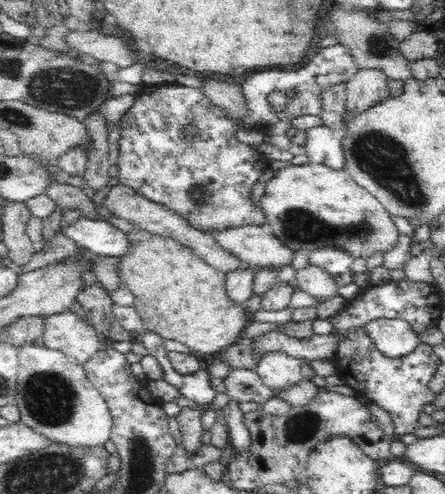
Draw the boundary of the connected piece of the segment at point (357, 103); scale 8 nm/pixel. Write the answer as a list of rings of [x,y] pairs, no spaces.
[[[358,69],[358,72],[345,82],[346,108],[344,108],[344,116],[348,116],[348,113],[362,112],[381,100],[387,99],[389,97],[388,84],[389,80],[384,71],[378,69]]]

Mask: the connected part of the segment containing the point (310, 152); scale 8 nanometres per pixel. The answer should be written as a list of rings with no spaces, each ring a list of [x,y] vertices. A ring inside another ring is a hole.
[[[314,126],[306,130],[306,155],[311,162],[323,162],[334,170],[345,170],[345,153],[340,134],[326,126]]]

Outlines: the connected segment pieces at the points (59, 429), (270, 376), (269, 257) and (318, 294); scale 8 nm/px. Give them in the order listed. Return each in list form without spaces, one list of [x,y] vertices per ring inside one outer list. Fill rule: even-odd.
[[[28,343],[17,349],[19,358],[17,406],[21,422],[56,443],[78,447],[102,446],[109,439],[112,430],[112,413],[100,391],[88,379],[84,367],[72,364],[64,353],[53,351],[44,345]]]
[[[270,351],[258,361],[256,372],[264,381],[264,385],[276,394],[303,379],[300,373],[302,366],[302,360],[299,358],[282,351]]]
[[[268,224],[230,227],[214,231],[212,235],[224,250],[247,263],[255,271],[261,268],[280,271],[292,264],[294,259],[295,252],[274,236]]]
[[[307,265],[303,270],[296,271],[295,277],[297,278],[297,287],[314,296],[314,298],[318,298],[318,300],[325,301],[337,295],[338,286],[334,279],[316,266]]]

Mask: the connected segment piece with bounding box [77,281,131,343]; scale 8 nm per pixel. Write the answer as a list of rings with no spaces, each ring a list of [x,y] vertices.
[[[98,281],[88,287],[84,286],[78,293],[77,303],[80,303],[86,314],[86,320],[97,332],[104,334],[106,341],[131,341],[128,331],[118,323],[112,313],[111,293]]]

